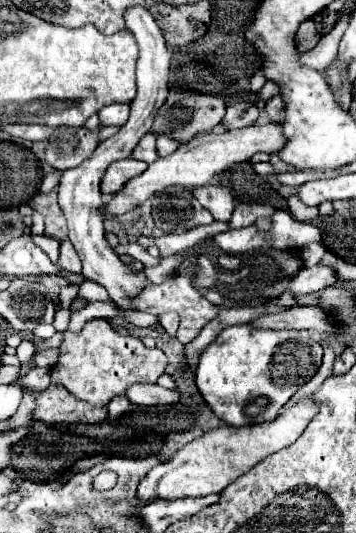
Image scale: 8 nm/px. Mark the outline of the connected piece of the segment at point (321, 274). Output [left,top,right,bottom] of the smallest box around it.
[264,264,338,296]

